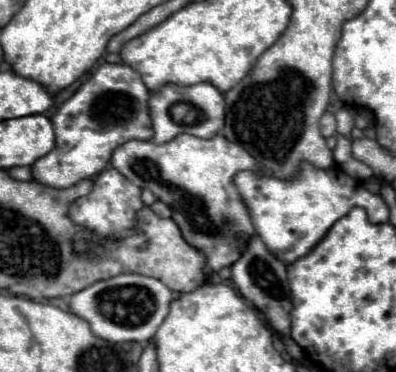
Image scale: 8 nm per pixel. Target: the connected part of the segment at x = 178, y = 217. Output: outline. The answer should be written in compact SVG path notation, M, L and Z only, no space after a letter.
M178 134L178 138L166 144L128 140L114 150L110 164L136 186L152 190L172 208L172 220L180 226L186 242L206 254L206 276L224 266L232 266L244 252L248 238L254 236L248 208L242 202L232 176L240 170L260 170L262 166L242 146L228 142L222 134L216 134L214 138Z

